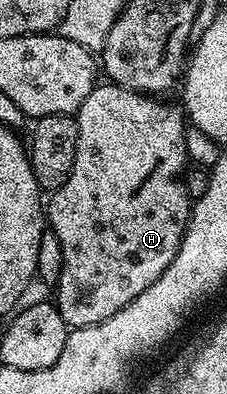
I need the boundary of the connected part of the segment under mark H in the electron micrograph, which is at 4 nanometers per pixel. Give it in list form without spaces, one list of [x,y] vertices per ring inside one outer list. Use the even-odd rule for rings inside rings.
[[[111,82],[97,83],[96,89],[82,102],[79,112],[75,113],[78,126],[78,150],[74,154],[74,170],[70,178],[57,192],[51,193],[46,200],[46,224],[51,232],[58,238],[62,246],[62,274],[55,285],[56,297],[54,303],[59,308],[62,318],[68,323],[69,329],[88,328],[91,324],[101,324],[110,314],[118,314],[146,286],[158,282],[162,270],[170,266],[174,254],[184,237],[184,231],[188,225],[188,213],[190,211],[190,197],[186,183],[186,169],[188,164],[188,144],[184,141],[184,124],[186,128],[186,116],[179,107],[172,104],[163,104],[163,99],[153,98],[143,92],[135,92],[129,88],[123,88]]]

